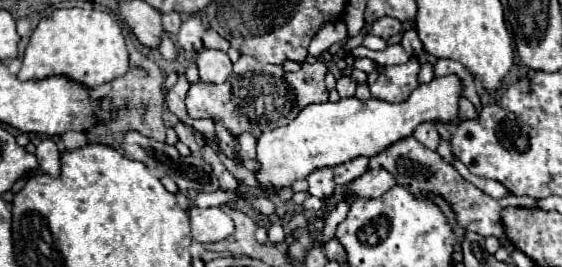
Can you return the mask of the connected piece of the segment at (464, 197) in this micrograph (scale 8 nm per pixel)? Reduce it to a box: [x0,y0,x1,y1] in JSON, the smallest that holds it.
[369,137,537,237]

